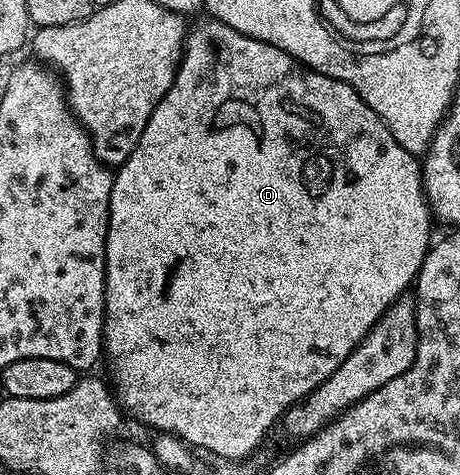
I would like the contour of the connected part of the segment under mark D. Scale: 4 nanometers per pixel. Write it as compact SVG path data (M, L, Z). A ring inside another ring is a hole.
M203 17L199 23L191 22L186 33L186 45L182 48L182 62L178 64L178 72L160 105L152 109L148 121L144 125L144 133L140 133L140 141L136 141L136 149L124 161L122 166L114 171L114 184L112 185L112 197L110 198L110 224L106 234L106 320L102 322L102 342L104 344L104 355L110 358L110 375L112 380L112 390L120 404L121 410L127 416L135 415L142 423L147 423L150 427L155 427L155 432L163 435L175 435L177 439L182 439L189 443L191 447L199 452L211 451L214 455L219 455L222 459L246 459L262 443L262 438L269 433L273 427L285 415L289 407L294 406L300 400L305 399L311 391L315 391L323 381L332 377L336 369L364 341L364 337L380 321L380 317L391 307L401 295L407 294L411 290L412 284L417 280L418 271L422 267L422 262L427 251L432 246L430 239L430 223L432 224L432 212L430 204L426 201L426 190L422 188L422 164L419 156L408 153L388 133L388 125L368 109L366 102L344 81L336 77L328 77L324 73L316 73L311 67L306 67L298 59L288 54L284 49L276 45L268 45L264 41L256 41L244 37L244 33L236 33L228 25L224 25L218 19Z

